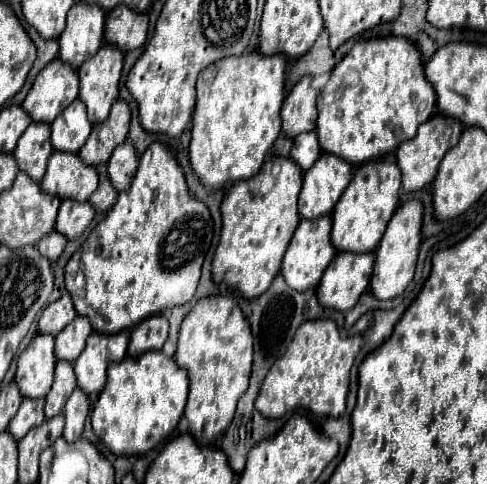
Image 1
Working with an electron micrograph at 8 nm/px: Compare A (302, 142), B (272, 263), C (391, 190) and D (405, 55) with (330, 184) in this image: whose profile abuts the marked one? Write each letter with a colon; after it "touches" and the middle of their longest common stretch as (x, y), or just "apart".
A: touches (314, 162)
B: touches (298, 196)
C: touches (342, 193)
D: touches (338, 157)

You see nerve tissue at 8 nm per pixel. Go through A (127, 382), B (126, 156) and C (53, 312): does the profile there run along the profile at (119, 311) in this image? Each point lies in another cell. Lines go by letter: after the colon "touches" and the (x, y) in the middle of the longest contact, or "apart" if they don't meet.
A: apart
B: touches (133, 177)
C: touches (73, 302)

